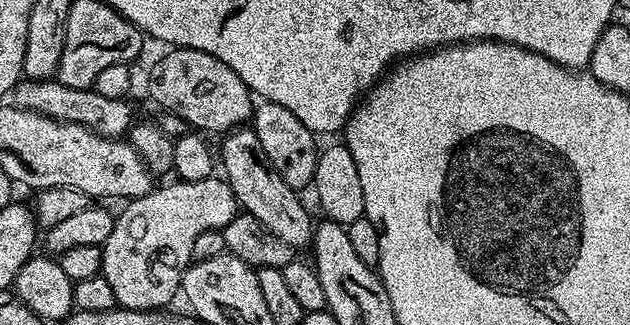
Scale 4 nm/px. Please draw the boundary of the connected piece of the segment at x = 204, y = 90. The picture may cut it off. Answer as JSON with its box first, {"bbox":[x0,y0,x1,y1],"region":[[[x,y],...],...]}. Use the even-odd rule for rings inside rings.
{"bbox":[150,47,256,133],"region":[[[174,47],[167,51],[170,52],[163,59],[156,60],[150,71],[150,95],[162,99],[169,114],[180,117],[202,133],[233,131],[253,116],[256,103],[250,88],[240,81],[231,67],[224,65],[222,59],[212,57],[207,51],[187,47]]]}

